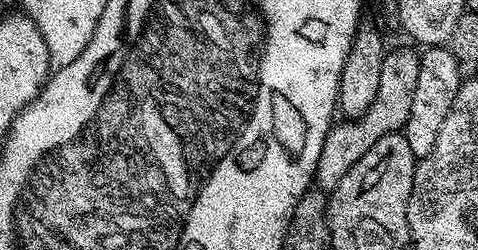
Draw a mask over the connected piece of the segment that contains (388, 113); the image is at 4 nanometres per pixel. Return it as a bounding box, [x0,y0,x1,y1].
[315,46,420,193]

